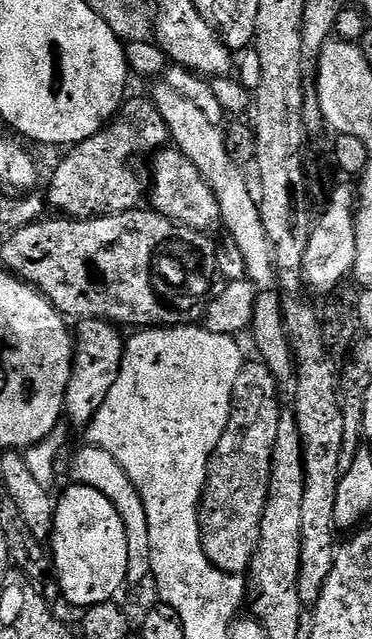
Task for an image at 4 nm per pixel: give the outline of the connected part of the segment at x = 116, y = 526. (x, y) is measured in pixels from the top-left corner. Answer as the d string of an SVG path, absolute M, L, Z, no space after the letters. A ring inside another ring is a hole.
M76 483L69 484L63 493L63 498L58 498L55 506L54 532L51 534L49 546L53 558L53 577L59 584L62 600L76 605L79 611L93 607L97 603L105 603L116 596L115 592L126 586L127 568L129 567L128 544L126 543L125 524L117 507L113 505L99 490L91 486Z

